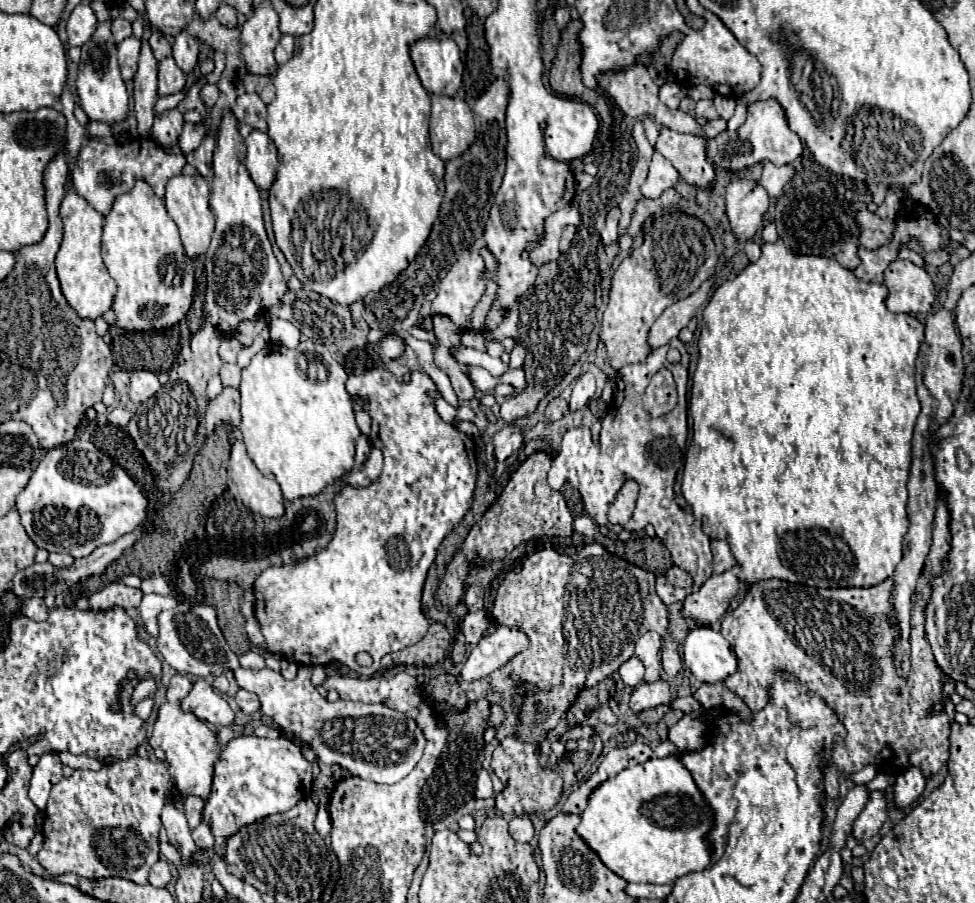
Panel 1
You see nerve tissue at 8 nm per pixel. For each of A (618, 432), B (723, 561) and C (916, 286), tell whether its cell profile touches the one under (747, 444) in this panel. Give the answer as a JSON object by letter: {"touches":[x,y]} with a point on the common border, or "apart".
{"A":{"touches":[689,434]},"B":{"touches":[729,548]},"C":{"touches":[888,308]}}

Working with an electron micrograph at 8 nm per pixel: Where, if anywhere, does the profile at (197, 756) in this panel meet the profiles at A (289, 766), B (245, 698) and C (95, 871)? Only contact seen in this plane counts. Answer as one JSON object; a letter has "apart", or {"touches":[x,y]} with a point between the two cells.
{"A":{"touches":[212,773]},"B":"apart","C":{"touches":[169,774]}}

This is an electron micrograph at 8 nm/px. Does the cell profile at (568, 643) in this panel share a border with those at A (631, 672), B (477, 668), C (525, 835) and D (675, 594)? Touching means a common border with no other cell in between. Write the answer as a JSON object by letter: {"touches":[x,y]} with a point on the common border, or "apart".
{"A":{"touches":[623,662]},"B":{"touches":[521,632]},"C":{"touches":[518,815]},"D":{"touches":[662,600]}}

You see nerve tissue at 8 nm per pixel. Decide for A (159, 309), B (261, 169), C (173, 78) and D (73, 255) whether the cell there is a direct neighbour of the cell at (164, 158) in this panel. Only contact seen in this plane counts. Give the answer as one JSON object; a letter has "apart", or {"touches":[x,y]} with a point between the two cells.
{"A":{"touches":[132,188]},"B":"apart","C":"apart","D":{"touches":[88,202]}}

